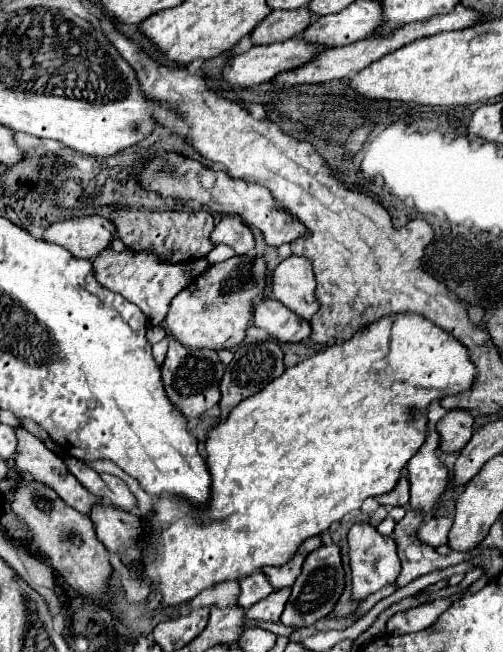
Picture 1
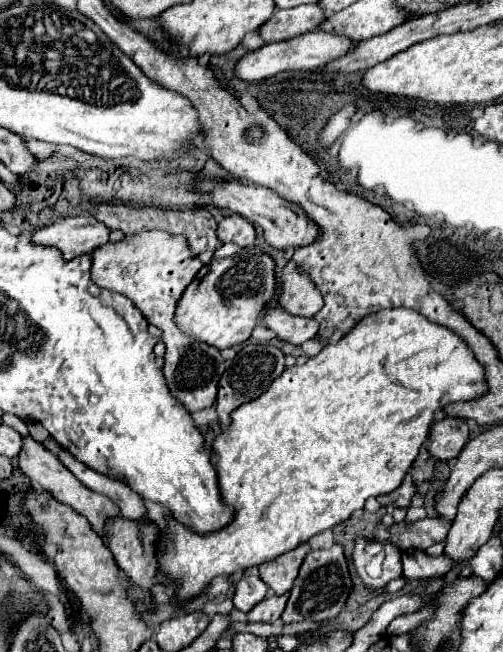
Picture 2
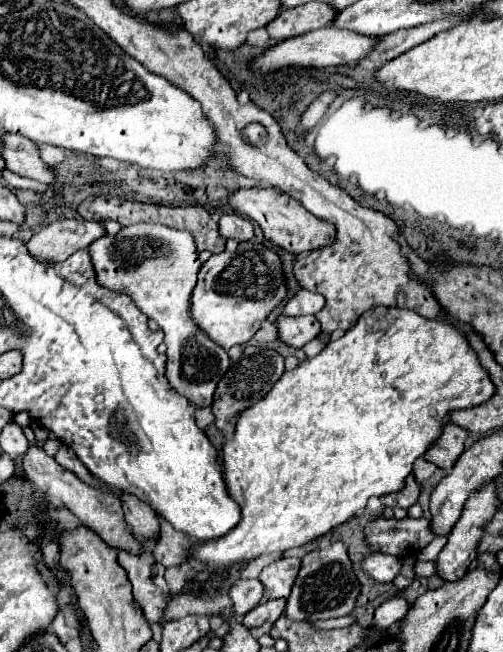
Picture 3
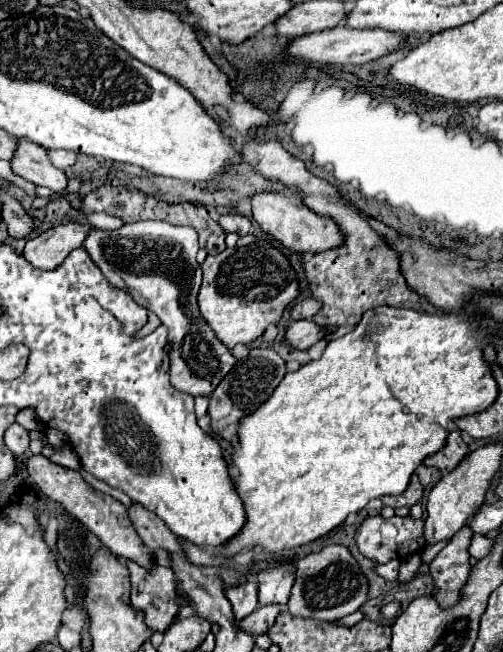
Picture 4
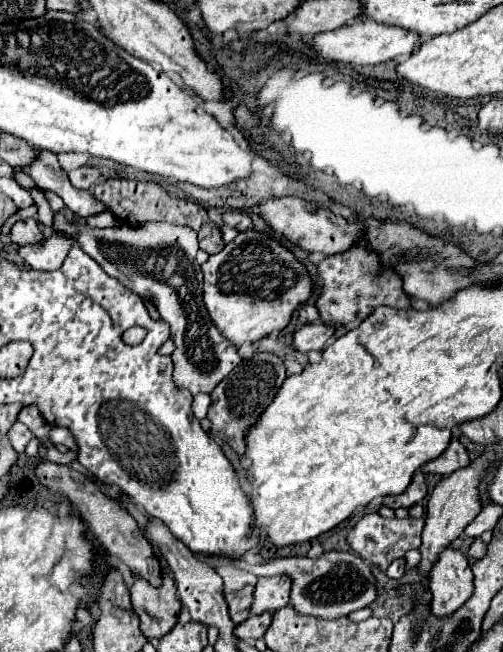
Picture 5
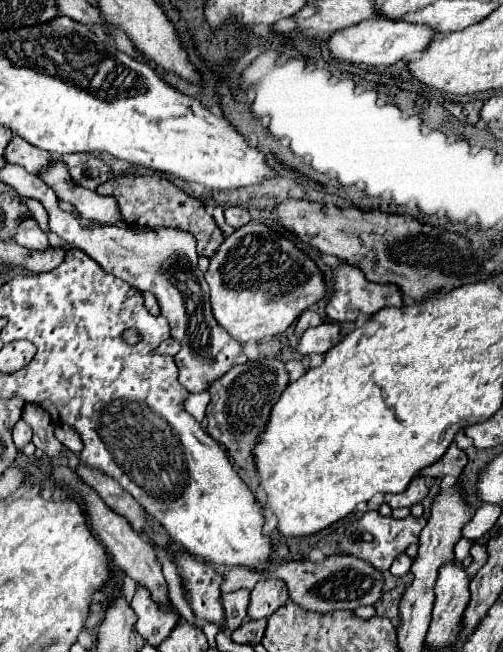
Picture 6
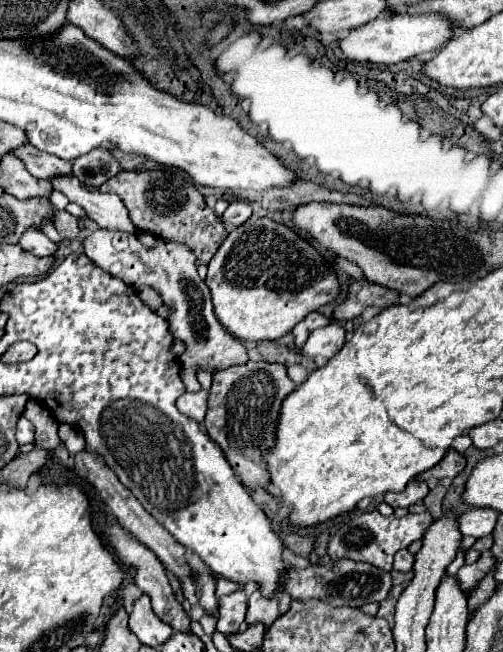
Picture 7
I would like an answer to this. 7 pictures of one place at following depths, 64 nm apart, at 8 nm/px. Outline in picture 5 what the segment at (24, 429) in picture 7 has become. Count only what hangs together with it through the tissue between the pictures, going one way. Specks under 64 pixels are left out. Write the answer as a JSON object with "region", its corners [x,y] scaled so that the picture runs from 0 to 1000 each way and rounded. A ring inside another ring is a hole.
{"region":[[[32,647],[32,650],[16,660],[16,675],[20,675],[24,687],[28,687],[36,696],[48,693],[52,681],[60,678],[60,672],[64,672],[64,663],[60,663],[48,650],[40,650],[40,647]]]}

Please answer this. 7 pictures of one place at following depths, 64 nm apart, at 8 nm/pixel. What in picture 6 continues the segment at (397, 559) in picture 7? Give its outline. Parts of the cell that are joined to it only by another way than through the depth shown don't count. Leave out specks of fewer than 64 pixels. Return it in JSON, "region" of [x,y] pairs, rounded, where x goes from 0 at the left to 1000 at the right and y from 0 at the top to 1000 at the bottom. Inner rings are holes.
{"region":[[[795,850],[795,853],[779,862],[775,880],[779,880],[779,883],[807,883],[811,874],[815,874],[815,865],[819,865],[819,859],[815,859],[807,850]]]}

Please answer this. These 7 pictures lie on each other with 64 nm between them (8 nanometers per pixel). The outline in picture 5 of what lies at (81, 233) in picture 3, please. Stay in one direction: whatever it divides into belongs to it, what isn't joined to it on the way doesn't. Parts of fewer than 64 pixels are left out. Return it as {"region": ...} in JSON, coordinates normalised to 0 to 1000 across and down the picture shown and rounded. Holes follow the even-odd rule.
{"region":[[[111,356],[99,365],[80,368],[80,374],[52,374],[40,377],[40,393],[56,408],[68,414],[111,414],[123,408],[131,390],[151,371],[127,356]]]}

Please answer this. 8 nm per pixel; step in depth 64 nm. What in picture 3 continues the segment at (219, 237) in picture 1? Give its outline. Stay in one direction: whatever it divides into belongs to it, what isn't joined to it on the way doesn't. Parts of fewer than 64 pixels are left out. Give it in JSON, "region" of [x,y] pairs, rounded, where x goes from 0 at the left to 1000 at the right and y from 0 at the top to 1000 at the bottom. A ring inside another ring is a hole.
{"region":[[[445,328],[437,334],[437,359],[449,368],[469,368],[469,371],[493,371],[505,365],[505,347],[493,334],[477,328]]]}

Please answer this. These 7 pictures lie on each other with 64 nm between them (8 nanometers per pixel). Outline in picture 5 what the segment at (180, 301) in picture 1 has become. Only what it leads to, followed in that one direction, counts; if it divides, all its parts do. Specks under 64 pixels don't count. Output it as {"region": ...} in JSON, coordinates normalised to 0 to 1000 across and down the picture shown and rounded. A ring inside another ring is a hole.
{"region":[[[505,353],[477,356],[461,374],[449,374],[441,387],[417,393],[414,402],[402,405],[402,417],[406,417],[406,469],[414,475],[414,485],[441,509],[441,515],[453,518],[453,525],[465,531],[477,531],[485,525],[513,525],[541,506],[561,506],[573,497],[581,479],[596,466],[604,466],[620,451],[620,433],[612,426],[612,417],[584,396],[584,390],[573,387],[549,365]]]}

